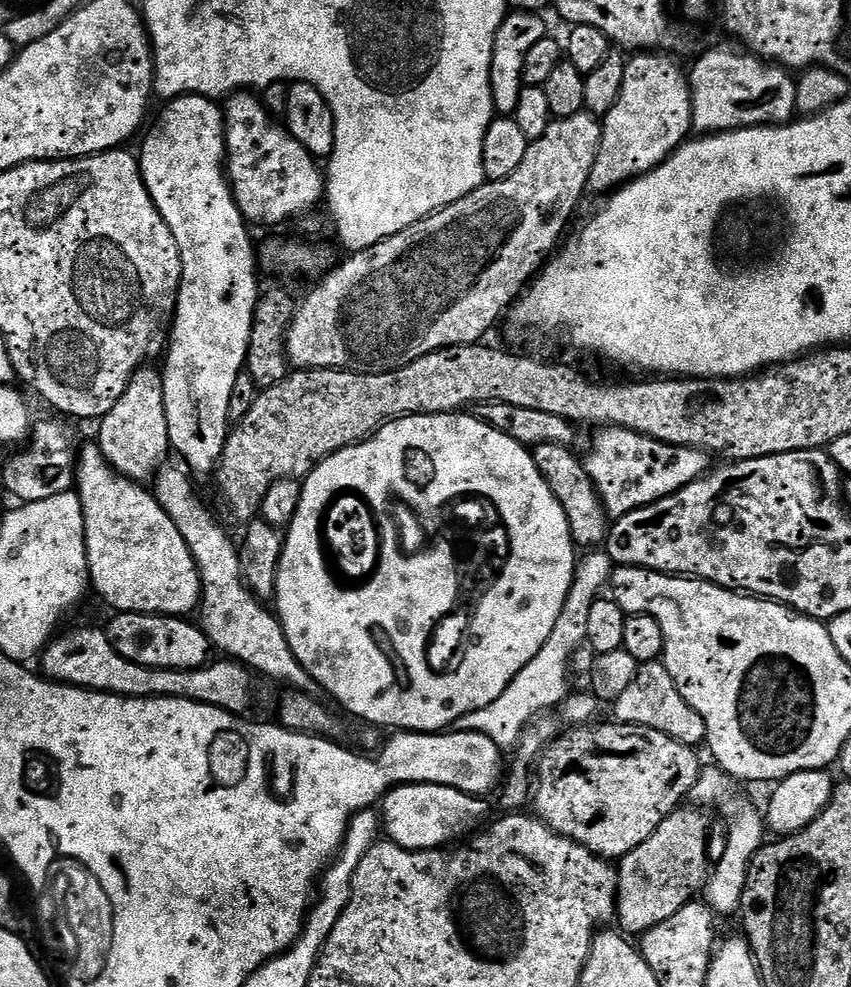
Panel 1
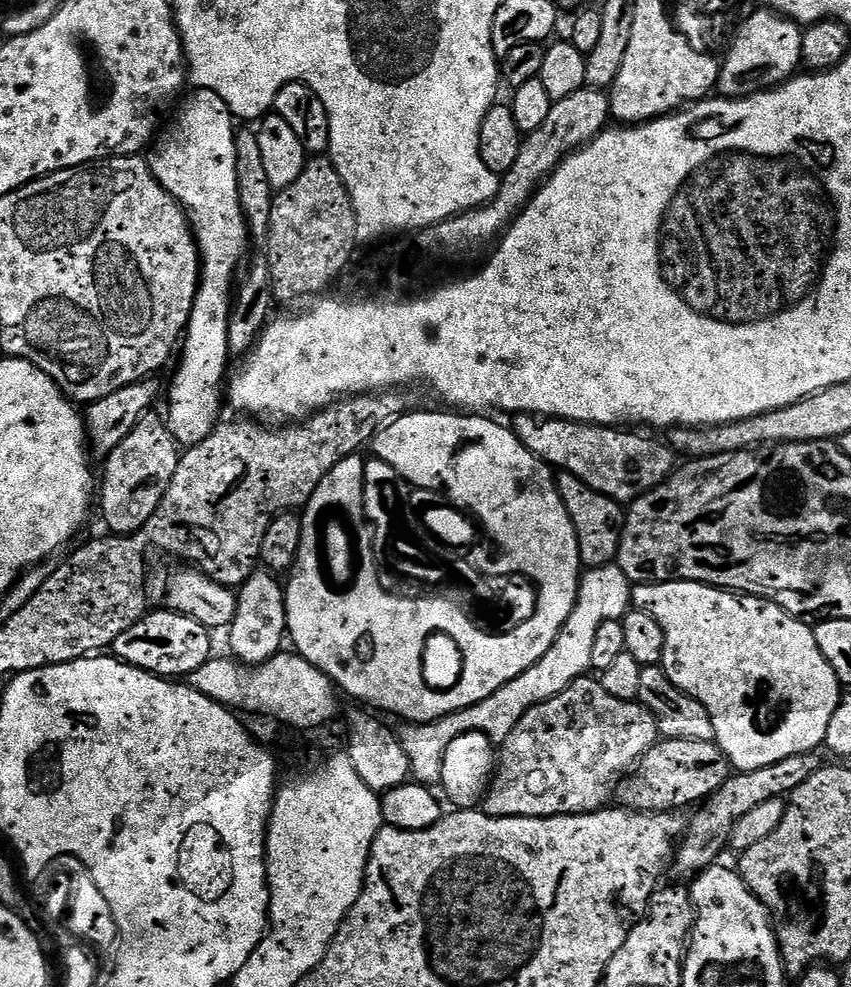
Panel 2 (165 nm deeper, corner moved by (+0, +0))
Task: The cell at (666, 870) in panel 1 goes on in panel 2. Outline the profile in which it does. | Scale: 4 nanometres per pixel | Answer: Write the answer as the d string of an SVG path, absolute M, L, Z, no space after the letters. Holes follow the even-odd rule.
M803 752L794 754L782 762L774 762L774 766L766 766L762 770L753 772L741 772L733 774L729 780L722 785L715 794L708 797L695 809L696 812L687 821L684 835L679 841L678 847L674 853L674 868L680 872L692 872L699 874L705 868L713 867L720 856L723 848L729 847L732 831L742 818L742 814L747 814L754 810L761 802L770 802L770 798L788 798L810 774L814 774L822 766L822 760L819 760L816 752Z

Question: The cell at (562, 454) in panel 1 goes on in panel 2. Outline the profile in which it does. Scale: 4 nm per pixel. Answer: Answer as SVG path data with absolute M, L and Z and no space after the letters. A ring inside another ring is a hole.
M560 472L556 476L556 489L566 506L566 514L570 514L570 522L576 531L580 543L580 563L585 569L597 568L613 563L620 555L620 539L624 529L625 509L614 498L606 498L606 494L598 494L582 478L574 478L574 474Z

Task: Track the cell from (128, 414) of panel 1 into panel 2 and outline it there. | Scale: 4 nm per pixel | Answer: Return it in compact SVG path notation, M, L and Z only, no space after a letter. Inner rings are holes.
M153 410L145 414L142 419L138 422L138 426L134 426L134 430L130 434L126 434L126 438L122 438L122 442L118 442L116 449L107 456L103 461L104 464L104 480L99 481L98 484L98 512L104 515L104 524L109 533L117 536L130 536L133 532L141 532L146 526L146 522L150 522L150 518L154 514L154 510L158 510L158 502L162 502L162 494L166 494L166 486L170 486L170 478L174 478L174 470L178 470L178 462L182 455L181 445L177 444L176 439L172 437L171 430L168 429L165 417L158 414L159 411Z

